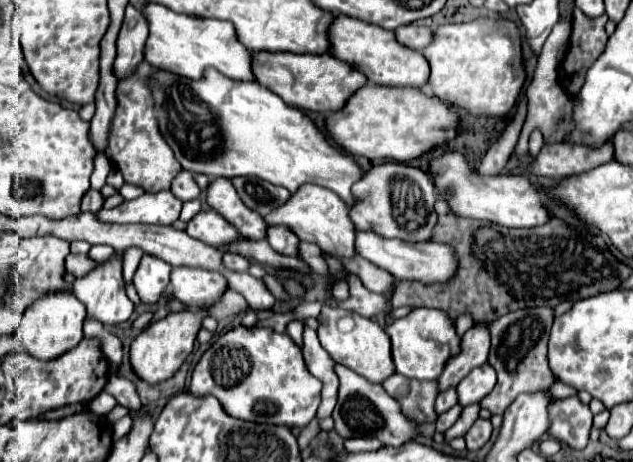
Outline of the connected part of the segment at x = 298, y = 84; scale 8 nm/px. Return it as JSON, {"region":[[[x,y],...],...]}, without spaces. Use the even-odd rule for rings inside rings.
{"region":[[[256,53],[254,55],[254,75],[256,81],[270,91],[274,91],[278,97],[284,99],[284,103],[294,105],[298,109],[306,111],[318,111],[318,113],[336,113],[340,111],[350,95],[366,85],[366,75],[362,75],[358,69],[350,67],[348,63],[342,63],[340,59],[334,59],[332,55],[294,55],[294,53]]]}

